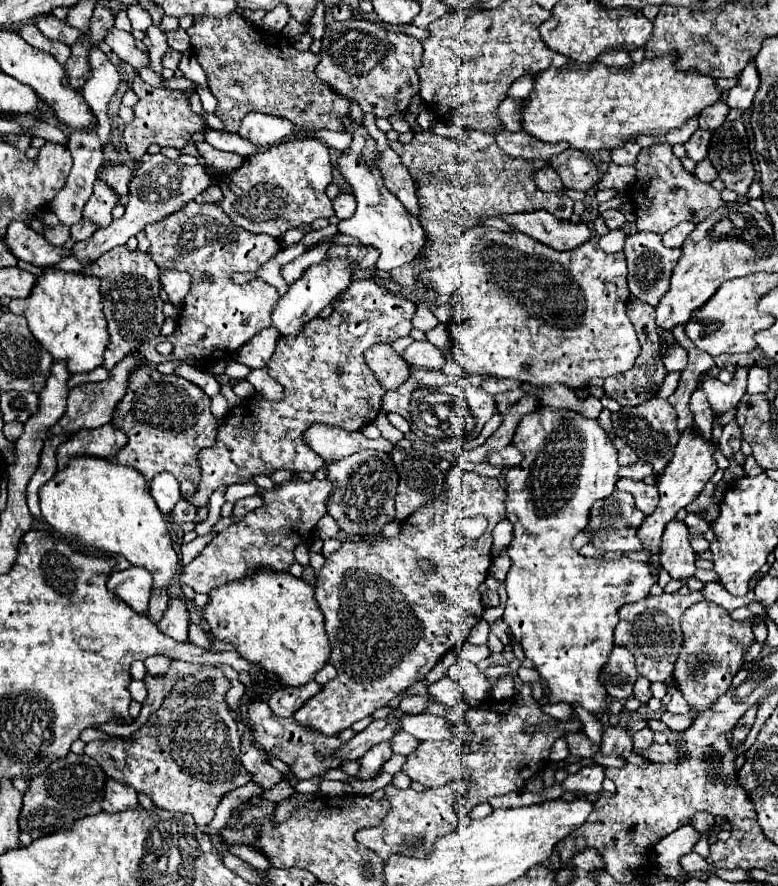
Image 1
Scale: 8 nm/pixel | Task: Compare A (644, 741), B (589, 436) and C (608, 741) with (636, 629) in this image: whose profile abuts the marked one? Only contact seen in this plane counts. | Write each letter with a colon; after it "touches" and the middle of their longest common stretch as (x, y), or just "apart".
A: apart
B: touches (619, 617)
C: apart

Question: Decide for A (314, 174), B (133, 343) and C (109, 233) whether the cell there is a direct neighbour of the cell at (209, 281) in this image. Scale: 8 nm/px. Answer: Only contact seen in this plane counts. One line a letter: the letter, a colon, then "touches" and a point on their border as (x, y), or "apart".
A: touches (243, 227)
B: touches (154, 260)
C: touches (168, 215)

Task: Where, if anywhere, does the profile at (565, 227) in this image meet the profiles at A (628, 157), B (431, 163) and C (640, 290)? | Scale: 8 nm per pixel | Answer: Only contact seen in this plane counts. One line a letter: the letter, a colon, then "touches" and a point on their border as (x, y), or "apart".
A: apart
B: touches (536, 210)
C: apart

